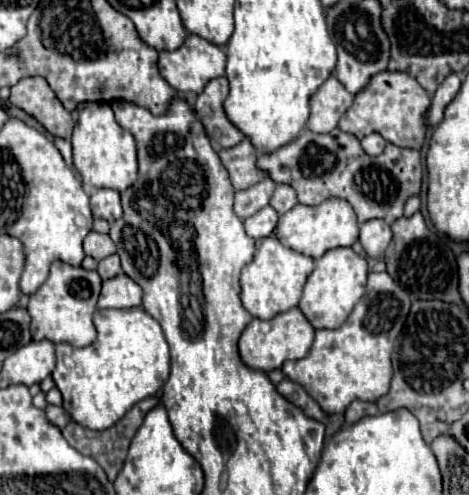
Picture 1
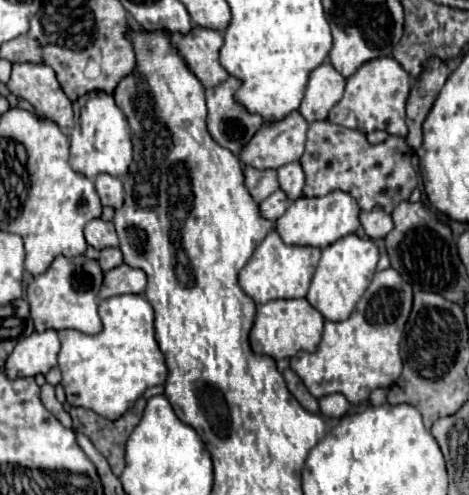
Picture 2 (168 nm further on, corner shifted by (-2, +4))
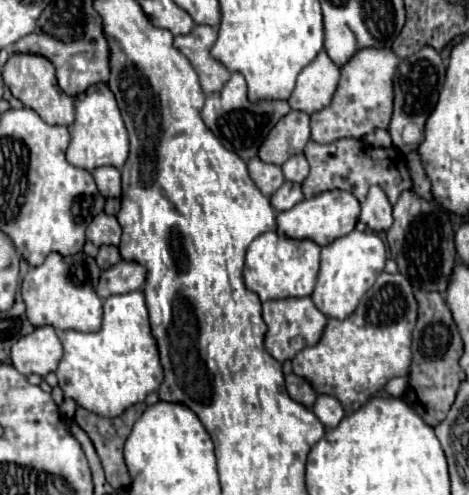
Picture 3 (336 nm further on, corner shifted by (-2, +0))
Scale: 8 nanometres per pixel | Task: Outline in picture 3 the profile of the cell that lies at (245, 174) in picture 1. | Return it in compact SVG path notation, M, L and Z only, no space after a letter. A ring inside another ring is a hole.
M290 111L268 133L258 155L266 163L282 165L288 157L300 153L310 139L310 117L302 111Z

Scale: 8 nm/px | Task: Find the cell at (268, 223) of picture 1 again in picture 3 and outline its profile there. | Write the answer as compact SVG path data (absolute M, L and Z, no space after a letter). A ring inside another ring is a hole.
M286 181L286 183L272 195L270 203L272 203L272 207L274 207L276 211L286 211L286 209L292 209L296 203L300 203L302 199L304 199L304 195L302 195L300 183L290 183L290 181Z

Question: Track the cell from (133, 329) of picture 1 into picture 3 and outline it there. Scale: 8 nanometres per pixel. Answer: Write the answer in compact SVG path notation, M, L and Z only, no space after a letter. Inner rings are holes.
M142 291L108 297L104 301L100 331L60 331L60 341L64 345L64 357L56 369L58 385L64 391L64 397L74 399L76 405L96 415L118 417L130 405L144 401L164 379Z

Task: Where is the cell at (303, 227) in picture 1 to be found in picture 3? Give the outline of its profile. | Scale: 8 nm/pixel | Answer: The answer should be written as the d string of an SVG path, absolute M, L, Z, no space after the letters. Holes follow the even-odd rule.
M324 191L312 199L300 201L296 207L278 213L278 235L292 237L292 239L312 239L320 247L332 243L338 237L348 235L358 221L360 215L360 203L358 199L348 191Z

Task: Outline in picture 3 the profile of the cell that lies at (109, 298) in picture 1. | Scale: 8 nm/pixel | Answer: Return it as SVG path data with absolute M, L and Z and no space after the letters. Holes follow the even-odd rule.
M122 259L120 263L116 263L116 267L108 267L102 271L96 293L100 295L100 299L106 299L118 293L130 293L130 291L142 289L144 279L146 279L144 265Z

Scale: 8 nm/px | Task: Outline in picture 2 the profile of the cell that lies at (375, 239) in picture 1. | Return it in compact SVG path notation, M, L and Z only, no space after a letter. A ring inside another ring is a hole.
M372 209L372 211L362 211L360 213L360 223L364 227L364 233L370 239L384 239L390 231L392 231L392 217L388 213L384 213L382 209Z

